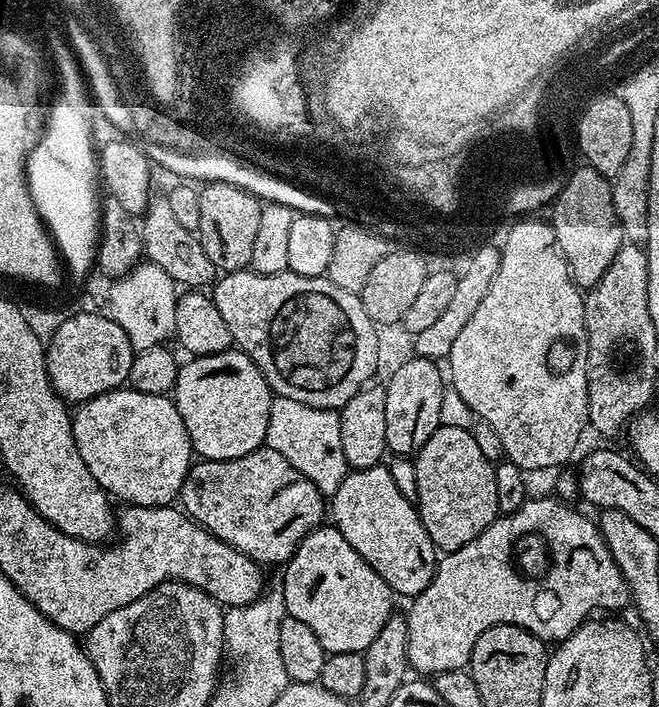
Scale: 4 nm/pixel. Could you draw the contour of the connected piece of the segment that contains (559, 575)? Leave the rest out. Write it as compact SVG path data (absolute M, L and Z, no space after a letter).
M549 496L525 500L518 511L497 516L474 542L466 542L466 546L439 557L430 586L415 596L412 609L406 612L408 666L413 673L435 678L443 672L467 669L474 642L490 626L513 624L545 642L559 642L574 634L595 613L592 611L596 607L624 608L627 604L629 607L628 584L602 538L599 523L593 517L591 520L583 516L571 503Z

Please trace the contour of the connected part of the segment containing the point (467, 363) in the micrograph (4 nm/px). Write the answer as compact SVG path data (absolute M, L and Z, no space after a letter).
M520 218L520 219L517 219L517 220L516 220L516 221L515 221L515 223L513 223L513 224L516 224L516 225L514 225L514 226L513 226L513 228L512 228L512 229L510 229L510 230L509 230L509 232L508 232L508 237L506 237L506 238L505 238L505 240L504 240L504 244L503 244L503 243L502 243L502 247L501 247L501 248L500 248L500 265L499 265L499 266L498 266L498 274L497 274L497 275L496 275L496 277L495 277L495 278L494 278L494 282L490 282L490 290L486 290L486 298L482 298L482 303L480 303L480 305L479 305L479 306L478 306L478 310L477 310L477 311L476 311L476 312L475 312L475 313L474 313L474 315L472 315L472 317L470 317L470 322L466 322L466 326L465 326L465 327L464 327L464 329L462 329L462 334L458 334L458 339L457 339L457 340L456 340L456 341L455 341L455 342L454 342L454 346L453 346L453 347L452 347L452 349L451 349L451 350L450 350L450 354L449 354L449 355L448 355L448 359L447 359L447 361L446 361L446 368L447 368L447 367L448 367L448 368L449 368L449 369L448 369L448 368L447 368L447 371L448 371L448 372L449 372L449 373L450 373L450 388L451 388L451 391L453 391L453 392L457 392L457 393L458 393L458 394L462 394L462 399L464 399L464 400L465 400L465 402L466 402L466 406L470 406L470 410L471 410L471 411L472 411L472 414L473 414L473 417L476 417L476 418L479 418L479 419L481 419L481 420L485 420L485 421L486 421L486 422L488 422L488 423L489 423L489 424L490 424L490 426L491 426L491 427L492 427L492 429L495 429L495 433L497 433L497 434L498 434L498 437L500 437L500 438L501 438L501 440L502 440L502 446L503 446L503 447L504 447L504 455L505 455L505 457L506 457L506 458L507 458L507 459L508 459L508 460L509 460L509 461L510 461L510 462L514 462L514 463L515 463L515 464L517 464L517 466L518 466L518 467L520 467L520 468L523 468L523 469L524 469L524 471L525 471L525 473L528 473L528 474L532 474L532 472L540 472L540 471L542 471L542 470L543 470L543 468L556 468L556 467L557 467L557 468L556 468L556 469L559 469L559 468L560 468L560 467L561 467L561 466L564 466L564 465L560 465L560 466L559 466L559 464L564 464L564 463L566 463L566 462L567 462L567 460L568 460L568 459L570 459L570 458L571 458L571 456L572 456L572 455L574 455L574 454L575 454L575 452L576 452L576 447L578 447L578 446L579 446L579 444L580 444L580 435L582 435L582 434L583 434L583 432L584 432L584 428L585 428L585 432L586 432L586 425L587 425L587 424L588 424L588 391L587 391L587 390L586 390L586 354L587 354L587 353L588 353L588 335L587 335L587 334L586 334L586 326L585 326L585 325L584 325L584 298L583 298L583 295L582 295L582 292L581 292L581 289L579 289L579 288L577 288L577 286L576 286L576 284L575 284L575 283L574 283L574 281L573 281L573 280L572 280L572 275L571 275L571 274L570 274L570 270L569 270L569 269L568 269L568 263L567 263L567 262L566 262L566 258L565 258L565 257L564 257L564 256L563 256L563 255L562 255L562 253L560 253L560 247L558 247L558 246L557 246L557 244L556 244L556 232L555 232L555 231L554 231L554 229L553 229L553 228L552 228L552 226L551 226L551 223L549 223L549 221L548 221L548 220L547 220L547 219L544 219L544 220L532 220L532 219L536 219L536 218Z

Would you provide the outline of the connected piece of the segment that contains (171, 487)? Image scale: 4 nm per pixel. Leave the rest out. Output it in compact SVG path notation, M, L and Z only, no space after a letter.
M131 386L98 394L75 409L72 429L86 470L90 470L109 497L124 500L120 502L125 505L137 504L143 508L167 508L179 497L193 466L194 453L190 434L186 434L186 422L182 422L182 414L178 414L178 406L171 395L146 394Z

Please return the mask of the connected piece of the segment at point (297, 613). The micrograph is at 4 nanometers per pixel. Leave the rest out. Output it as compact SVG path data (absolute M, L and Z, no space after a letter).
M335 526L315 528L283 565L282 572L285 613L310 626L328 654L363 654L394 613L391 586L342 538Z

